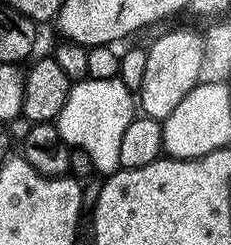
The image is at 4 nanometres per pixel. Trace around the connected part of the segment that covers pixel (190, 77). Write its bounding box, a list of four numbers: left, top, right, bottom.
[140,28,205,121]

